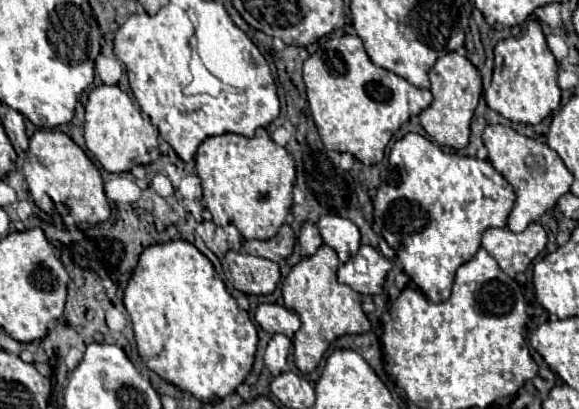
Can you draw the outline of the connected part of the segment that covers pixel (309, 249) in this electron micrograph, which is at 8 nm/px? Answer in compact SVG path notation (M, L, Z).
M304 222L302 224L298 242L300 242L302 256L312 256L322 246L322 236L318 234L318 228L316 228L314 222Z

